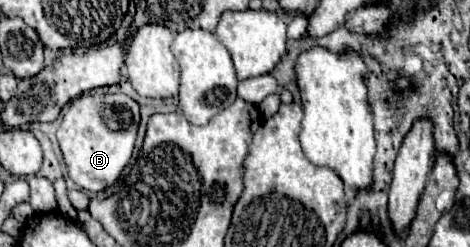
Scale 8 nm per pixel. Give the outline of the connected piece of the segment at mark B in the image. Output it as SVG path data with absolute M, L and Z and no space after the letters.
M82 94L74 98L56 132L70 178L88 192L104 192L114 186L132 158L140 106L126 94Z

